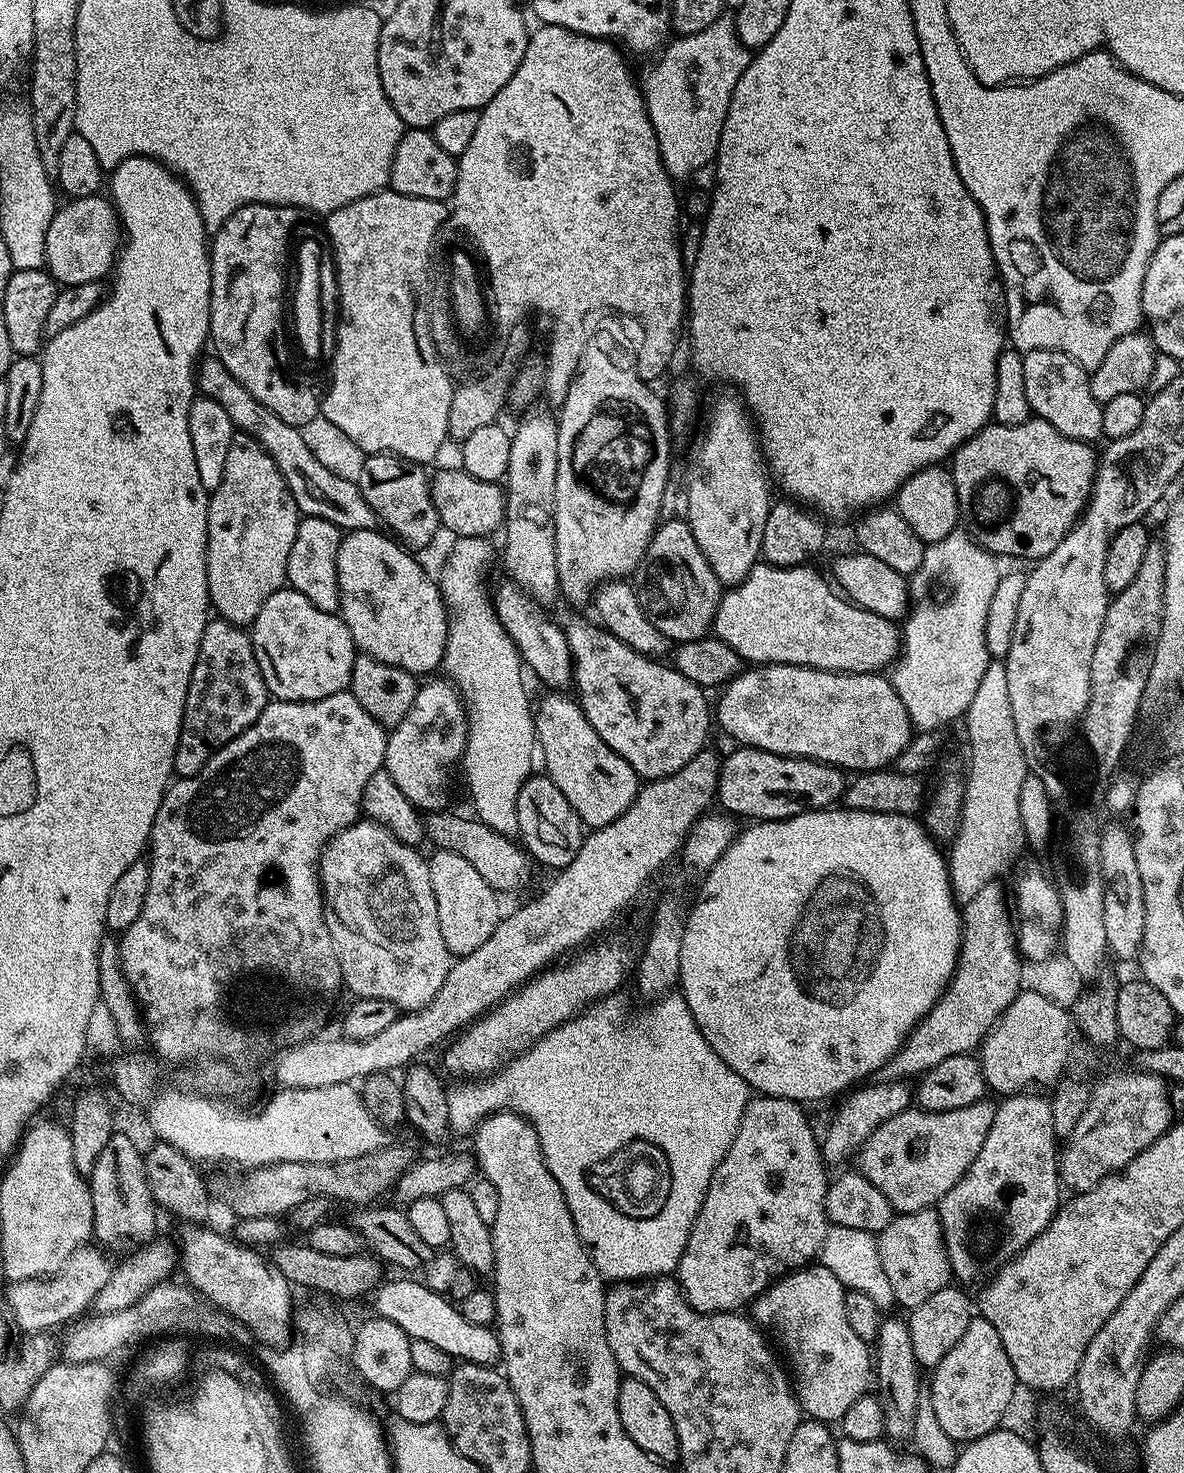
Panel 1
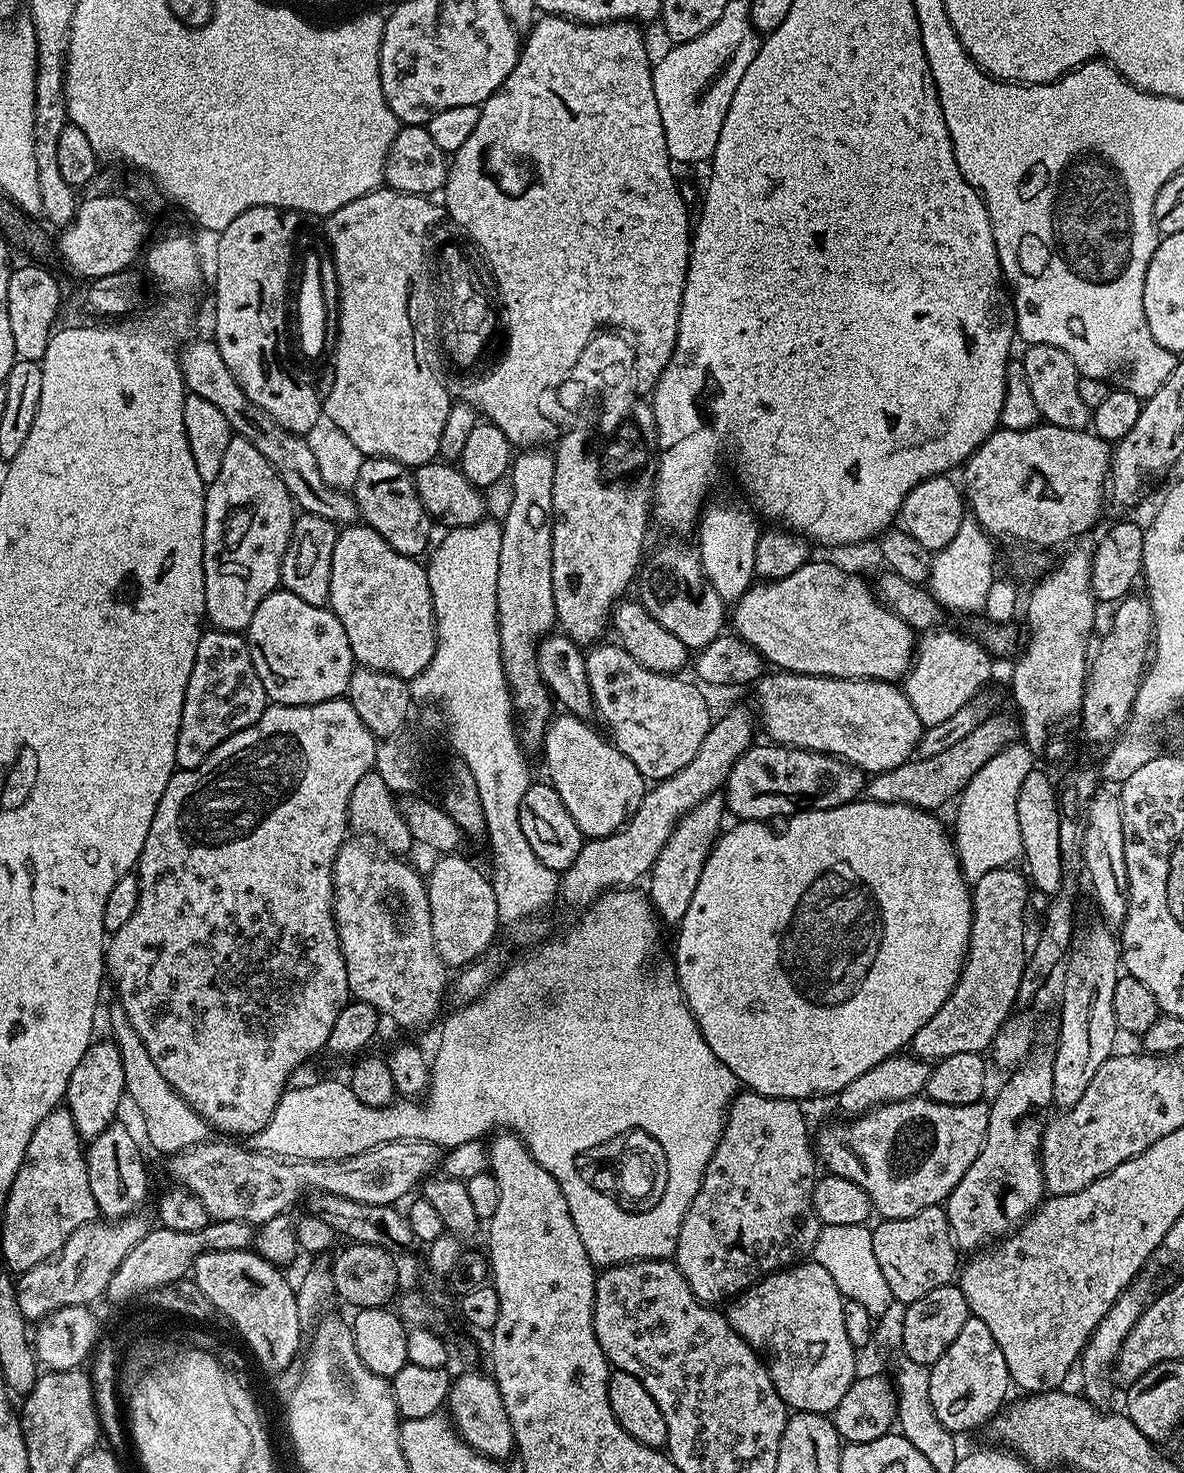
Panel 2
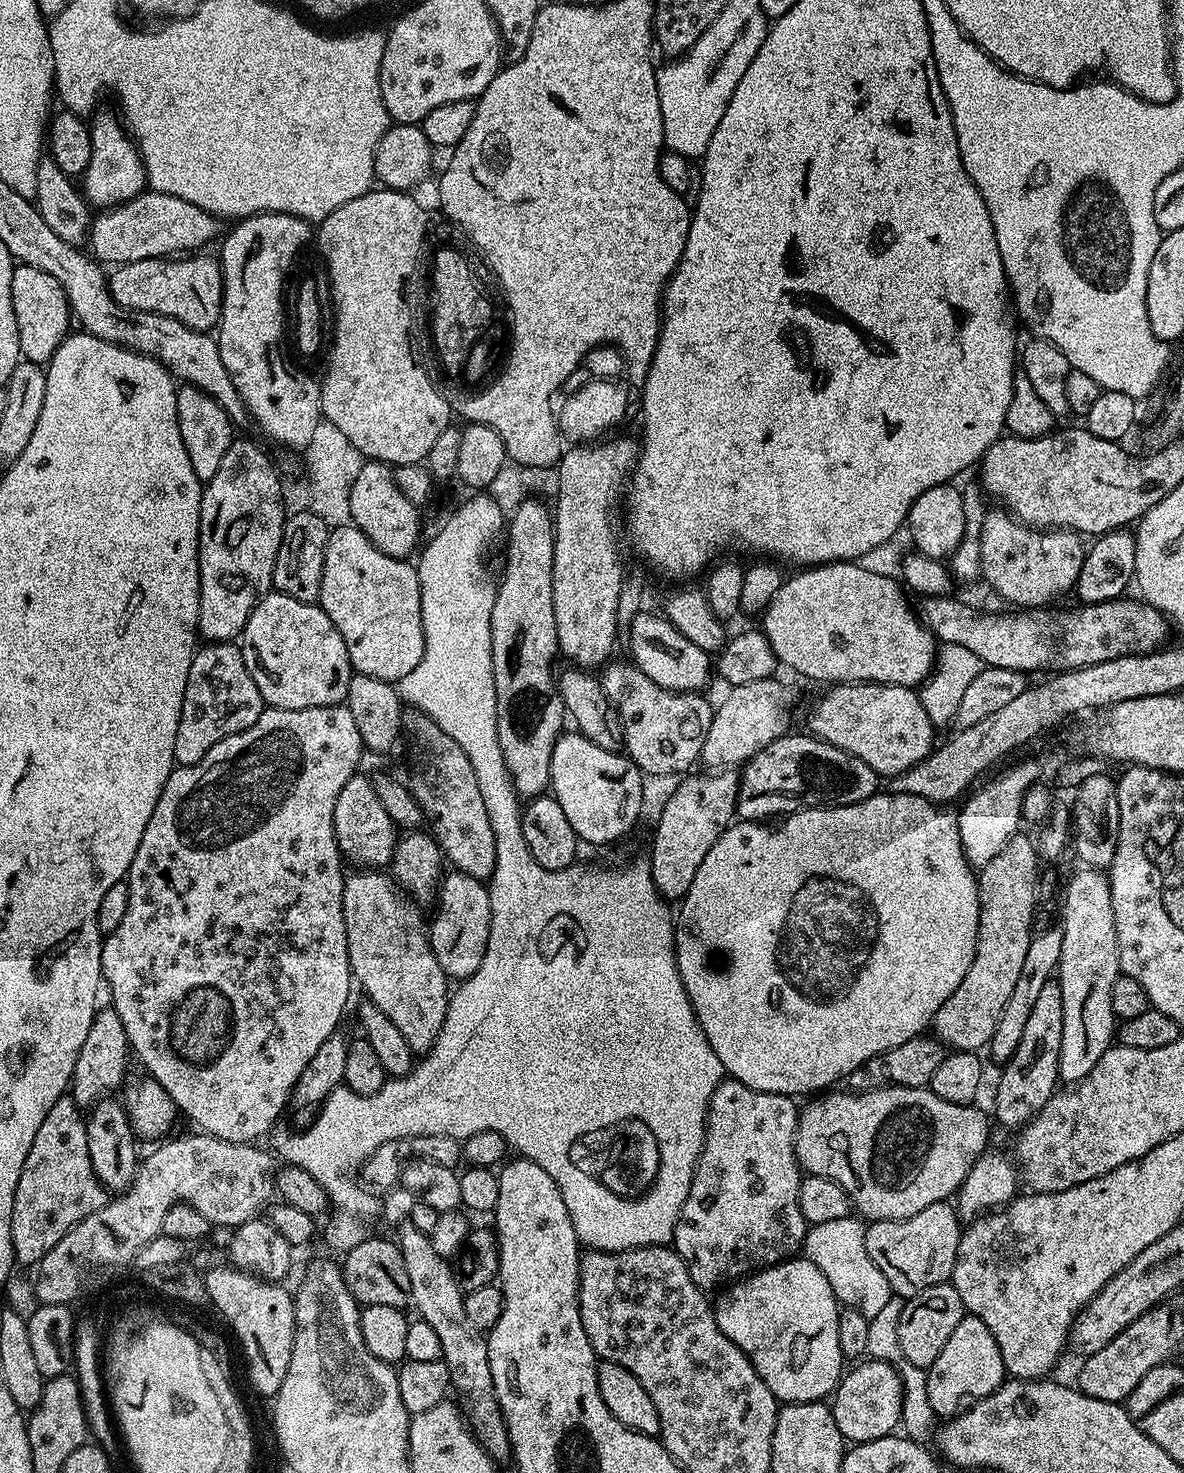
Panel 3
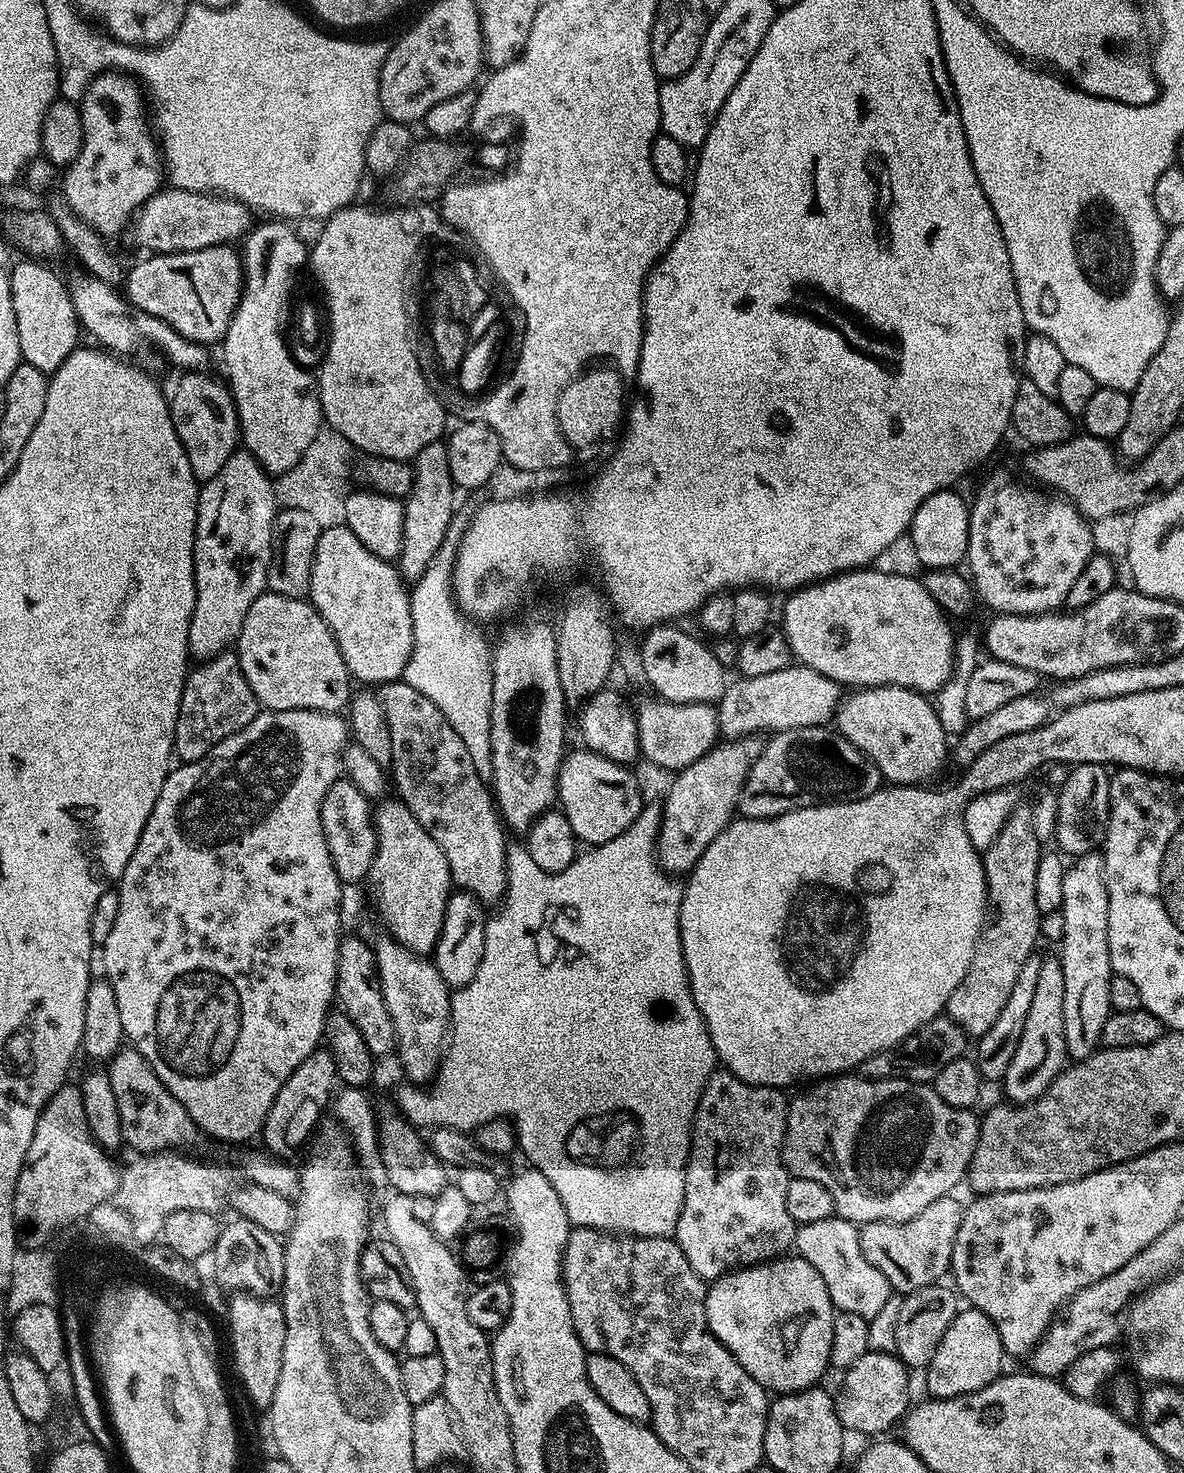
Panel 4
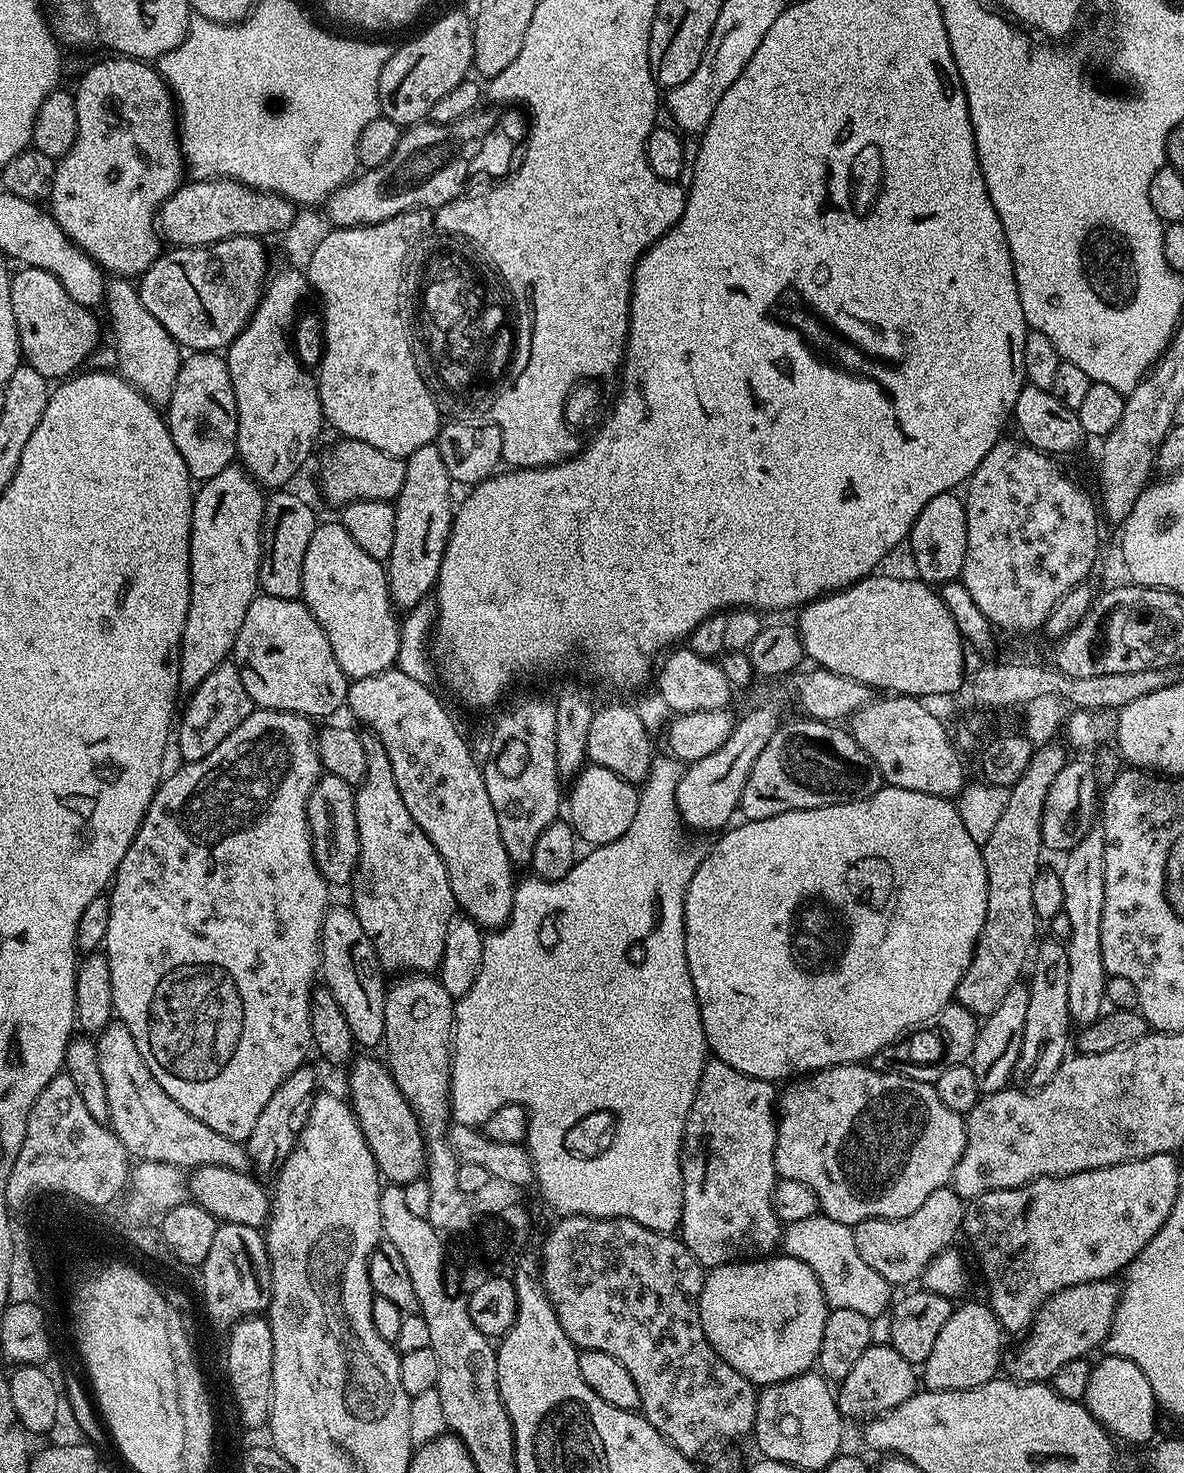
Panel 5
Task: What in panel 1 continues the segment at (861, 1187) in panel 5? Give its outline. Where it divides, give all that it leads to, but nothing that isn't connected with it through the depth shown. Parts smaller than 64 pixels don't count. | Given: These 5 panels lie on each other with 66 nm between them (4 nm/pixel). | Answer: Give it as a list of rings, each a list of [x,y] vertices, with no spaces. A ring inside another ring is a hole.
[[[985,1098],[962,1110],[925,1112],[919,1106],[894,1114],[866,1138],[858,1153],[858,1171],[870,1178],[892,1203],[897,1213],[917,1212],[939,1205],[947,1192],[970,1170],[990,1126],[994,1126],[996,1104]]]

